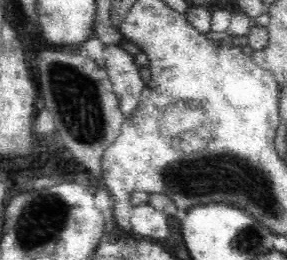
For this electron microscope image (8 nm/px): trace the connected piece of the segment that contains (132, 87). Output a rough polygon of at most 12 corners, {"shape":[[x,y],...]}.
{"shape":[[105,45],[123,119],[129,121],[147,89],[137,59]]}

